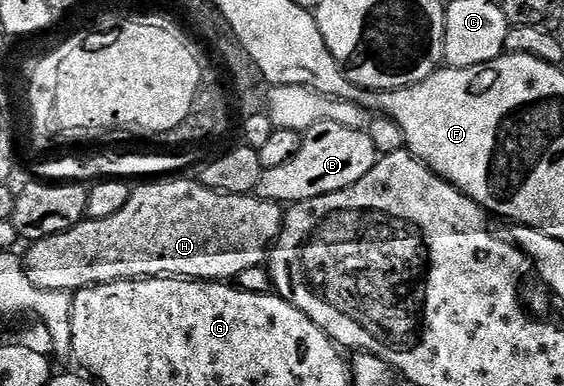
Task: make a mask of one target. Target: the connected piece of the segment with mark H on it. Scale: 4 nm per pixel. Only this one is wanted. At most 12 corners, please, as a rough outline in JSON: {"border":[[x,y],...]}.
{"border":[[148,180],[27,247],[42,289],[219,282],[265,265],[281,203]]}

